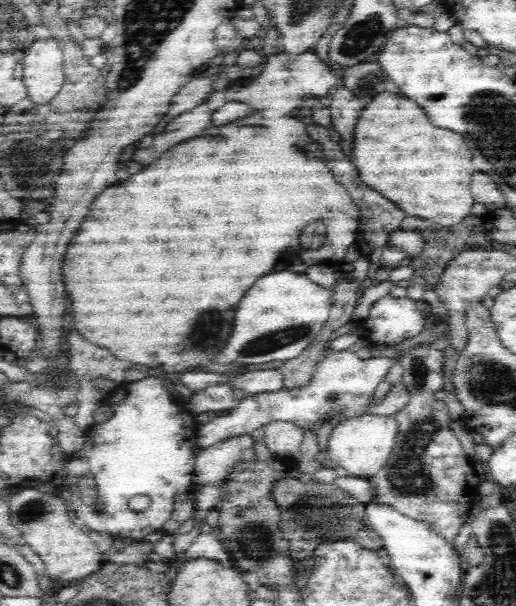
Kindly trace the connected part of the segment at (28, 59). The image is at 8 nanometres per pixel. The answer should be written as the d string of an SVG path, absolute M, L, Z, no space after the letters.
M35 40L23 53L23 83L36 107L47 105L61 91L65 81L62 50L57 40Z

